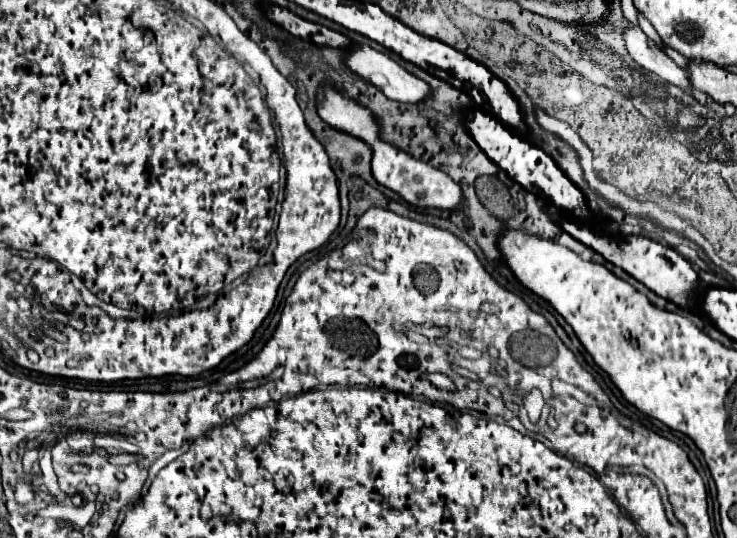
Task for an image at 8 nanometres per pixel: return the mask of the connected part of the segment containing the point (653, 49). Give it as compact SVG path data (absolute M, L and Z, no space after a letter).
M626 22L624 26L624 44L628 54L634 58L634 62L638 62L642 68L658 74L660 78L664 78L666 82L680 86L686 92L692 92L690 82L688 82L688 72L680 66L674 64L672 58L666 56L664 50L660 50L656 46L656 42L652 42L642 28L632 26L630 22Z

